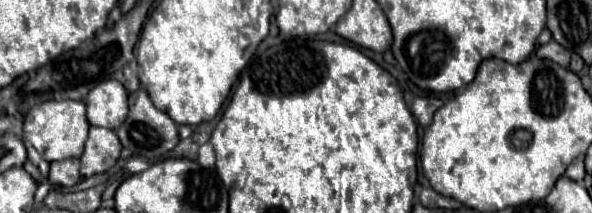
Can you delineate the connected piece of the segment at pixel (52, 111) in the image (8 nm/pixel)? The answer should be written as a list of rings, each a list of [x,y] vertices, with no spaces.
[[[47,100],[39,106],[33,106],[23,122],[23,138],[47,160],[47,162],[57,162],[57,160],[67,160],[67,158],[79,158],[85,140],[89,134],[89,122],[85,114],[85,104],[77,100]]]

